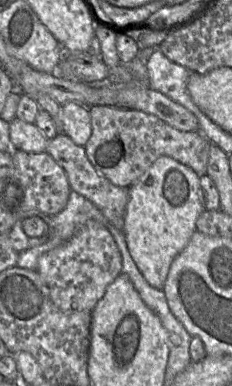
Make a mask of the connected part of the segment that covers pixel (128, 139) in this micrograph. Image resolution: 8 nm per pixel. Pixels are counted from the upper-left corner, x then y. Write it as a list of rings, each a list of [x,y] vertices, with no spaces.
[[[122,107],[89,108],[92,133],[84,146],[96,171],[113,185],[129,188],[160,156],[168,156],[188,166],[199,177],[207,174],[210,142],[199,131],[183,132],[139,110]]]

